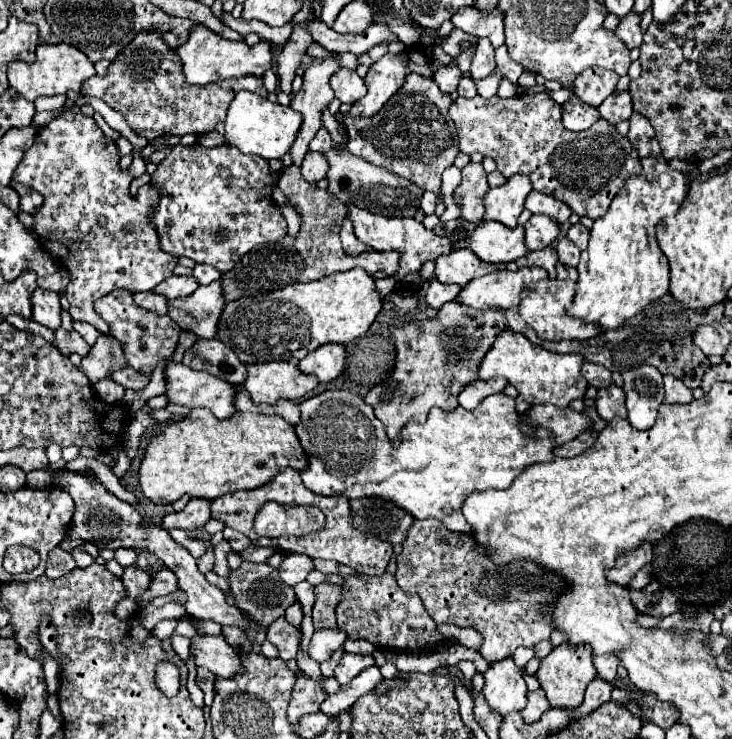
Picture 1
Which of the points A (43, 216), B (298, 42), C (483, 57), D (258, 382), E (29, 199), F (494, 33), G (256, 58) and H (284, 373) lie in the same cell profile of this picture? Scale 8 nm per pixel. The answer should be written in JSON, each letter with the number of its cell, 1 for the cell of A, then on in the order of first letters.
{"A":1,"B":2,"C":3,"D":4,"E":5,"F":6,"G":7,"H":4}

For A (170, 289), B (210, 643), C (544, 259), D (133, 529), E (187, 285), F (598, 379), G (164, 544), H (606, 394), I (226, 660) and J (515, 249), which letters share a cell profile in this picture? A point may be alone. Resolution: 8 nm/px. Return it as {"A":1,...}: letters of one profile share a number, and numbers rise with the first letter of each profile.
{"A":1,"B":2,"C":3,"D":4,"E":1,"F":5,"G":4,"H":6,"I":2,"J":7}

